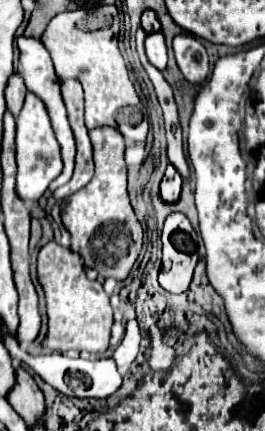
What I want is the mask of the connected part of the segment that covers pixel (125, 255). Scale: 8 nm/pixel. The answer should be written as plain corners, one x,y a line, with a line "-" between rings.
111,126
95,128
89,136
93,142
95,176
85,188
67,198
63,224
71,232
75,248
83,256
87,268
95,268
103,278
113,276
117,280
125,280
143,244
143,228
127,194
127,166
123,158
125,144
121,132

